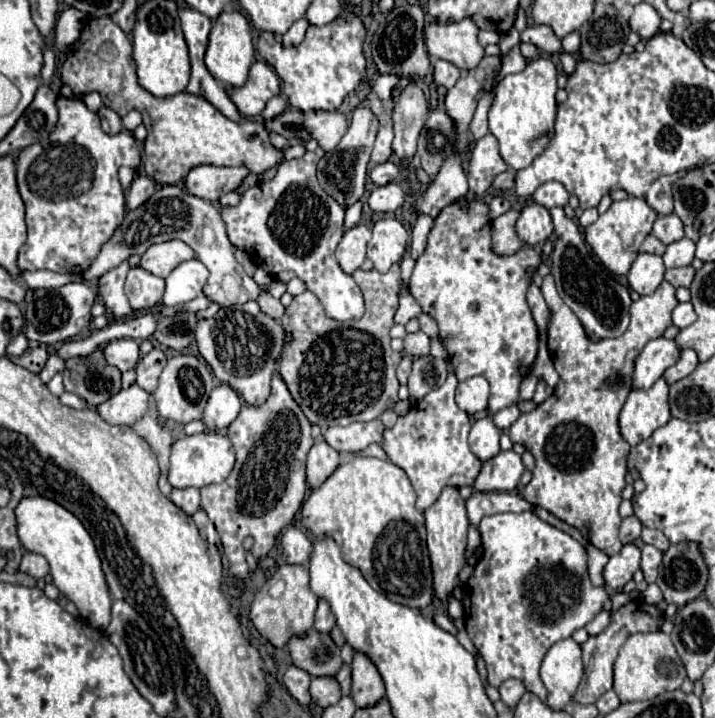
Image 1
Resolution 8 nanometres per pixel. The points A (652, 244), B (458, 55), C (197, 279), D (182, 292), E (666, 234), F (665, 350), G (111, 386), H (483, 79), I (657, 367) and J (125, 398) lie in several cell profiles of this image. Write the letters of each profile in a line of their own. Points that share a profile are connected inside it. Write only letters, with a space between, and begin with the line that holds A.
A
B
C D
E
F I
G
H
J

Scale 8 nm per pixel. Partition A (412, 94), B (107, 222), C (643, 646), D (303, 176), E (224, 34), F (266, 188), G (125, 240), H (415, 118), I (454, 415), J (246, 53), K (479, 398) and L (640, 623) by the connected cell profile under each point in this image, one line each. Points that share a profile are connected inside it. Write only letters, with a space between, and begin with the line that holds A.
A H
B
C
D F
E J
G
I
K
L

